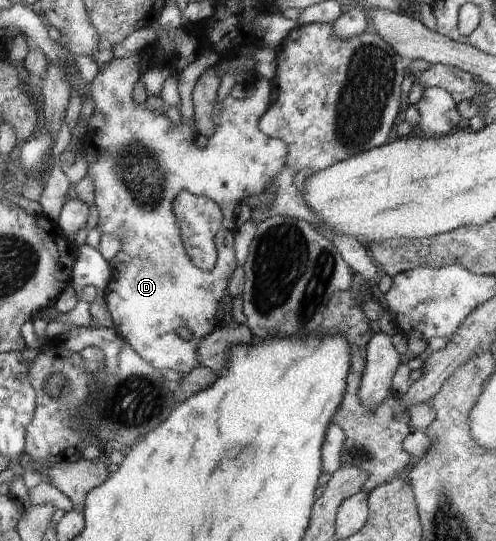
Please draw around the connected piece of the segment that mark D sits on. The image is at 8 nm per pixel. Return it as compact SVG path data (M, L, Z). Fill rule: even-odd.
M138 54L114 58L99 68L92 82L92 99L95 111L104 117L106 127L100 133L88 132L82 142L82 153L88 163L88 175L94 184L94 201L99 213L97 228L101 233L120 237L121 251L130 257L123 262L126 267L121 273L114 272L111 275L104 291L106 307L114 323L113 329L154 369L172 369L185 376L199 366L198 343L221 326L217 316L218 302L227 295L228 280L239 265L234 255L234 236L237 231L234 209L248 195L260 193L270 177L284 167L288 159L288 147L280 139L268 137L258 129L258 121L270 107L272 84L268 80L258 80L257 76L251 83L254 91L245 99L234 99L229 94L223 102L216 102L212 117L214 133L206 147L198 147L195 124L181 121L178 127L174 127L165 113L154 113L145 105L136 105L132 89L142 75L139 60ZM180 191L188 191L196 196L206 195L216 201L223 212L224 224L221 232L215 236L217 262L210 271L202 271L194 266L186 253L181 230L172 211L172 203ZM182 327L190 331L188 341L178 335L178 329Z

